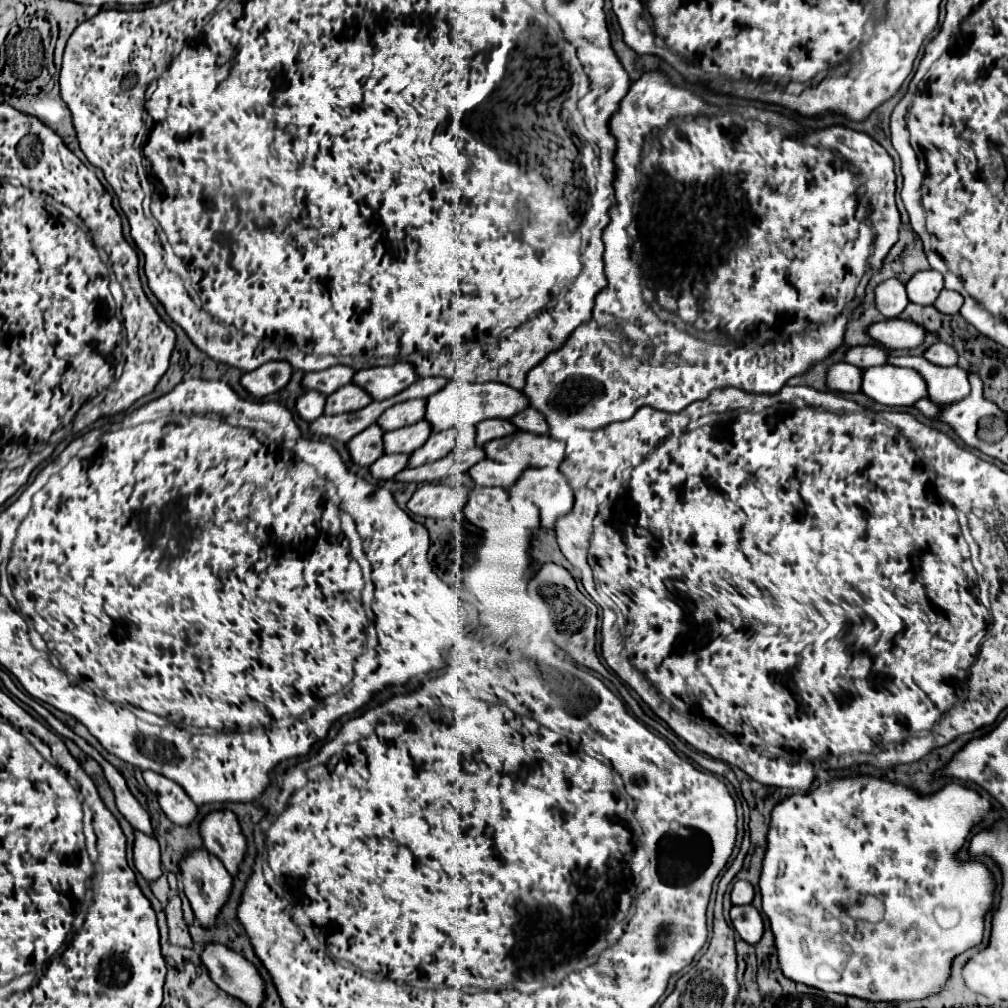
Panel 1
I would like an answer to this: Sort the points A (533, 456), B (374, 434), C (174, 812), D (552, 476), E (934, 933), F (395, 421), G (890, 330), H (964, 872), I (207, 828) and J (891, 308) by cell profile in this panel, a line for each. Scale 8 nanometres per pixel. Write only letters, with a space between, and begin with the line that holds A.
A
B
C
D
E H
F
G
I
J

